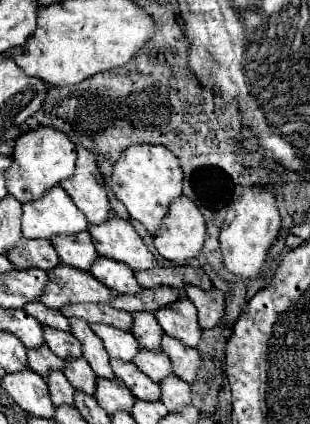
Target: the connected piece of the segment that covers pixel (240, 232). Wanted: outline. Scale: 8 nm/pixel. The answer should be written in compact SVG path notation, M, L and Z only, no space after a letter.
M249 186L247 190L243 190L243 196L227 212L227 218L221 228L221 236L219 236L225 268L231 274L239 276L241 280L259 278L259 274L267 262L269 250L271 250L273 242L277 240L279 228L281 228L281 216L275 206L273 194L269 190L255 188L255 186Z

